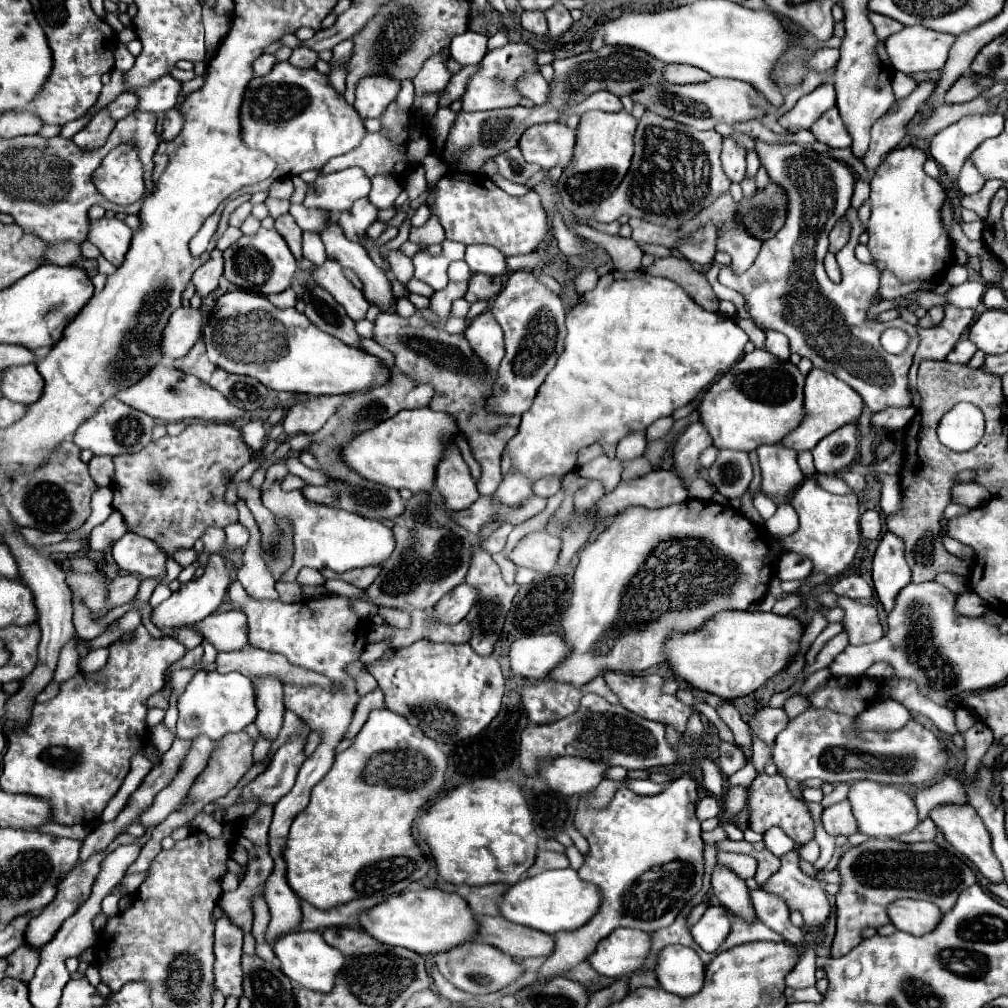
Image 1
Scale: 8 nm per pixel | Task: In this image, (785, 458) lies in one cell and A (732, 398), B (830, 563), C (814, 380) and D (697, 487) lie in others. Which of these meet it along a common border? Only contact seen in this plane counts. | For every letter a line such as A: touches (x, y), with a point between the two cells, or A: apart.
A: touches (767, 443)
B: touches (797, 487)
C: touches (789, 446)
D: apart

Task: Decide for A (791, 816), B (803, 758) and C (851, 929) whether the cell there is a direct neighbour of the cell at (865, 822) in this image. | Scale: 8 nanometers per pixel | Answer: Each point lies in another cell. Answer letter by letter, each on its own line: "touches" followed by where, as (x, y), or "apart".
A: apart
B: touches (877, 782)
C: touches (882, 838)

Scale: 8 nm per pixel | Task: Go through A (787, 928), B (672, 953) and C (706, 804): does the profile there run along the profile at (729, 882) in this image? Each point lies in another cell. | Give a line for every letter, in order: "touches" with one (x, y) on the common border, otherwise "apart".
A: touches (753, 905)
B: apart
C: apart

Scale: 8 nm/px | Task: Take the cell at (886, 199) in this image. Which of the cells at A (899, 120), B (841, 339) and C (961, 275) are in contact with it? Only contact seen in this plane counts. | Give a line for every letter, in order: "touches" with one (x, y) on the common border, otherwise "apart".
A: touches (885, 157)
B: touches (877, 267)
C: touches (946, 270)

